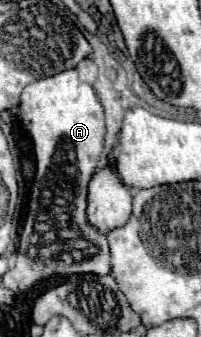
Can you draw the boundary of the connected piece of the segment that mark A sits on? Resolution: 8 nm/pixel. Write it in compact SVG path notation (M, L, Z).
M65 70L25 86L19 114L25 130L33 138L37 166L19 244L23 244L23 248L27 246L27 252L31 250L29 254L33 254L33 248L35 254L49 252L47 266L43 266L43 258L39 258L39 266L37 260L31 258L31 266L35 266L35 284L51 276L109 274L111 256L107 238L101 230L89 226L85 216L87 186L101 160L105 138L103 106L95 90L79 80L77 70Z

